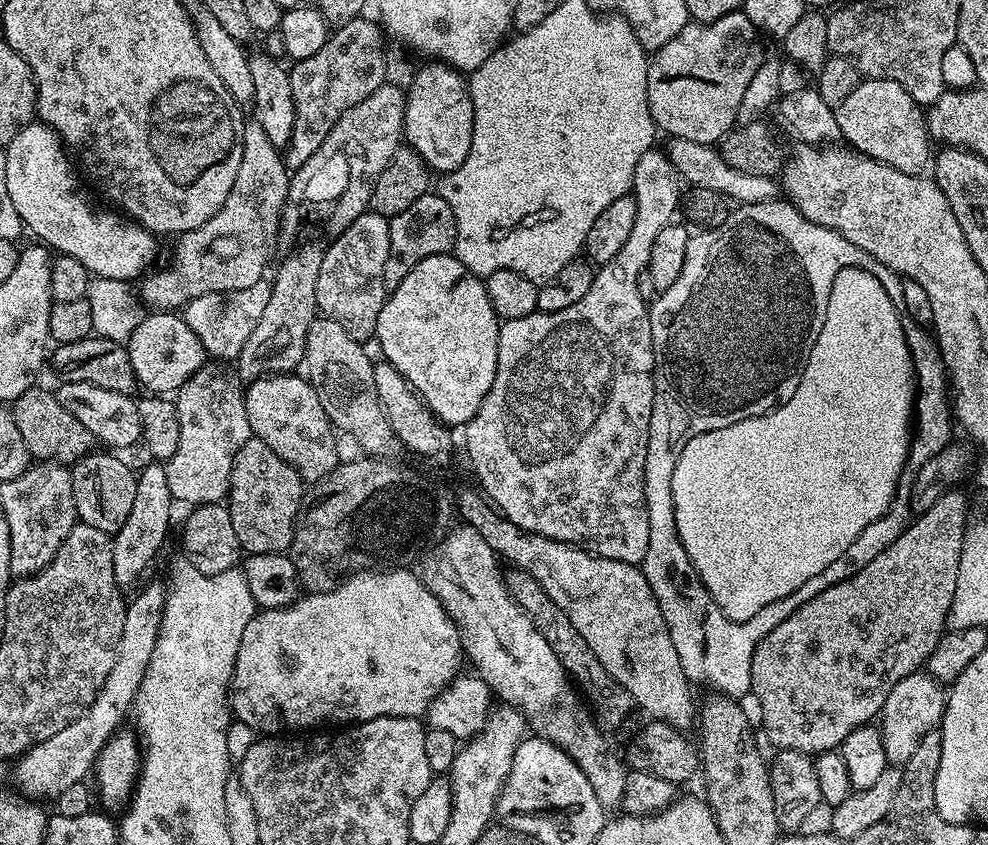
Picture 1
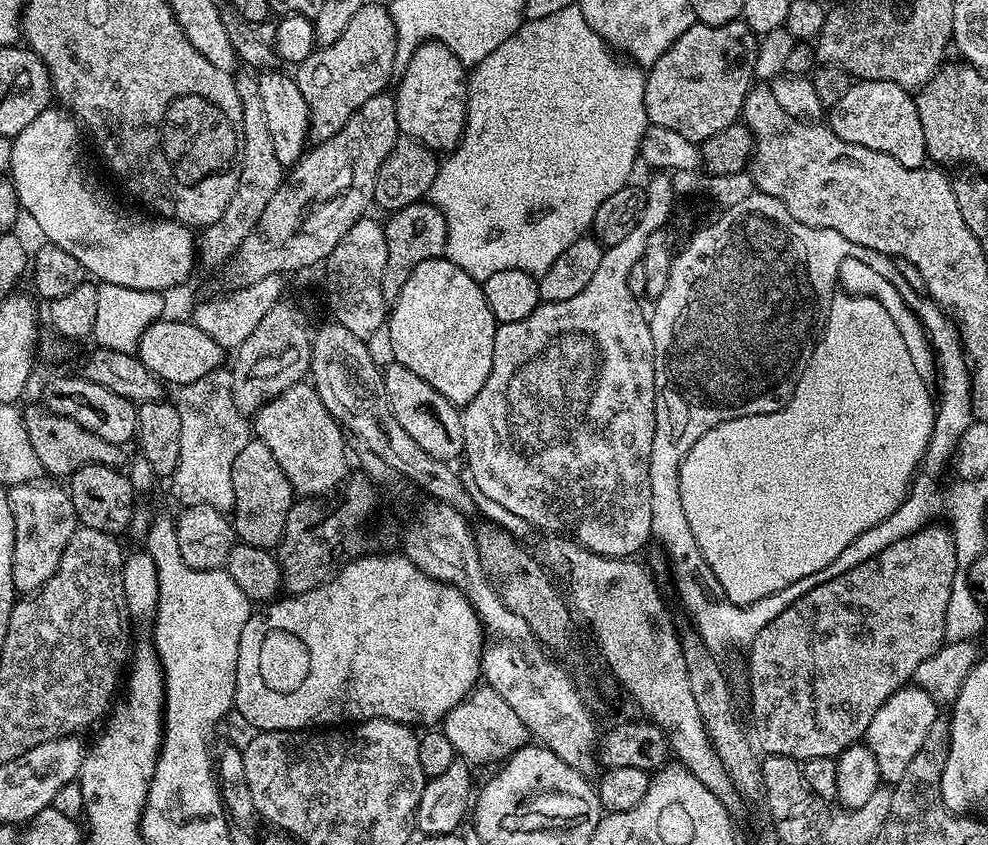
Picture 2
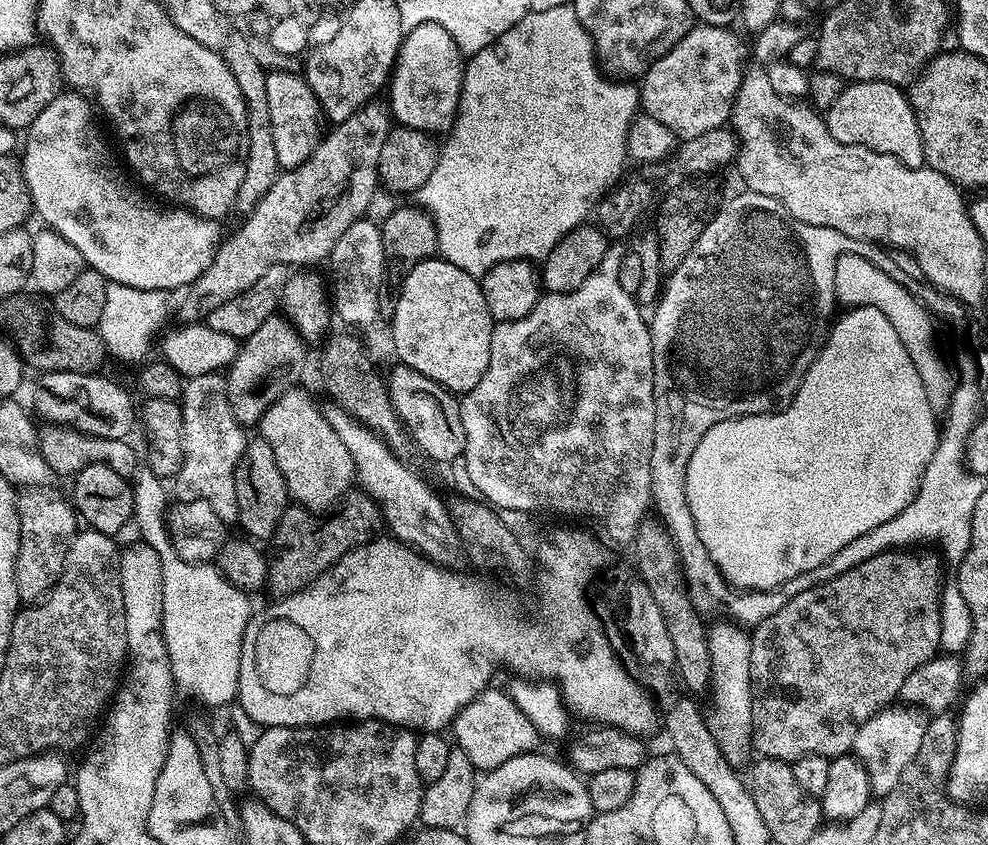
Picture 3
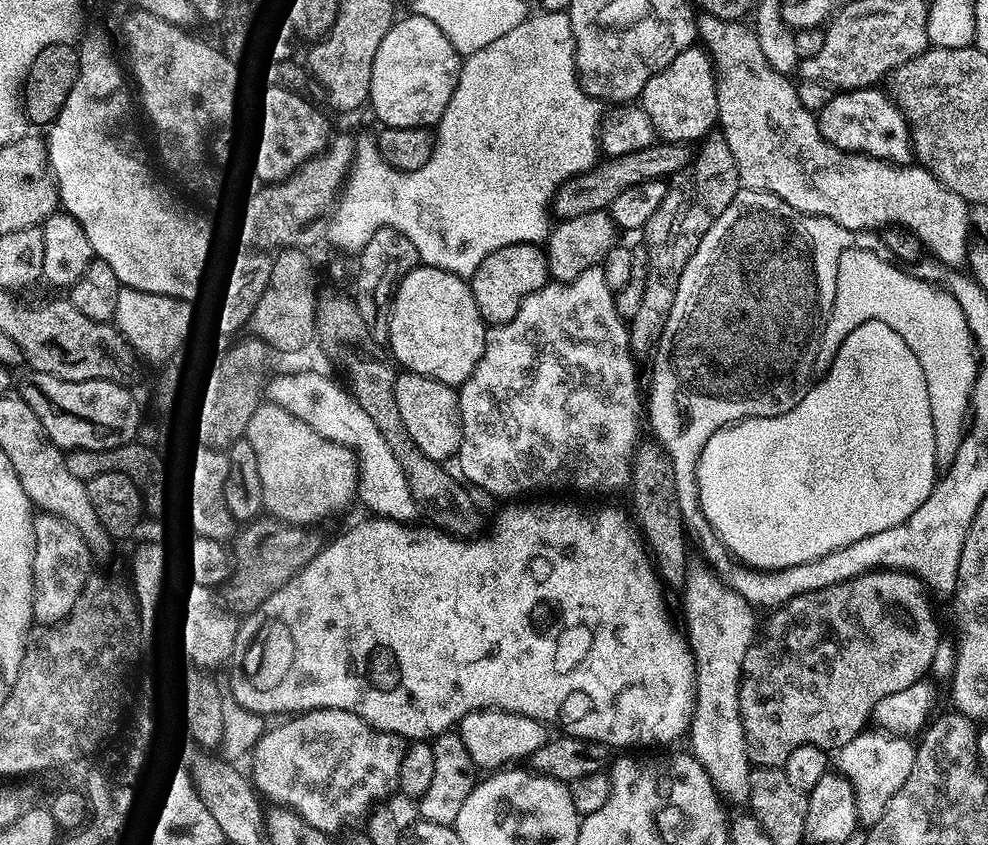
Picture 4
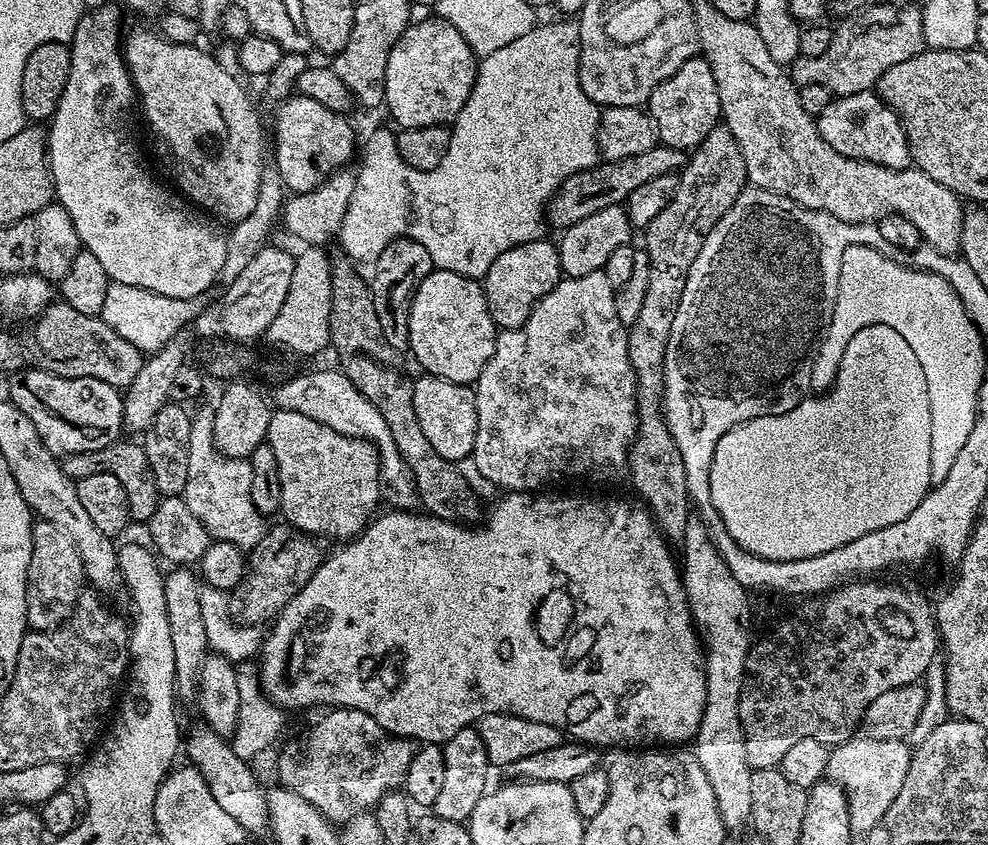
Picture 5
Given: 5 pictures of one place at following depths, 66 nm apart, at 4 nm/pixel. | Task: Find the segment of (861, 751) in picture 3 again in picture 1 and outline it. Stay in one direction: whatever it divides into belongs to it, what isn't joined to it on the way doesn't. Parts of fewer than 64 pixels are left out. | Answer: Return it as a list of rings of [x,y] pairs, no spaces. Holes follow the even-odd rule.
[[[924,670],[911,672],[902,678],[902,682],[898,682],[898,686],[894,686],[894,690],[890,690],[884,711],[878,717],[882,746],[886,750],[889,765],[902,766],[910,754],[918,750],[918,742],[922,742],[926,733],[933,731],[943,720],[945,703],[946,692],[941,681],[935,680]]]

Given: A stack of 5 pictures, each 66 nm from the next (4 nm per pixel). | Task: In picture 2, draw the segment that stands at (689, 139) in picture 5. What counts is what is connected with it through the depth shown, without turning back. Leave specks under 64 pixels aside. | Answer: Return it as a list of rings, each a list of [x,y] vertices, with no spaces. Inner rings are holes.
[[[743,19],[731,20],[728,24],[694,23],[658,62],[647,69],[644,78],[644,105],[649,125],[682,134],[682,138],[693,142],[702,142],[741,119],[744,99],[749,88],[753,87],[753,57],[748,54],[744,44],[755,45],[758,36],[751,31]]]

